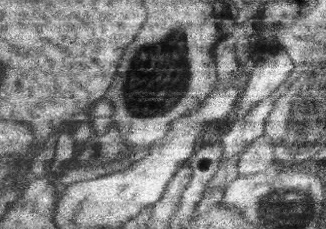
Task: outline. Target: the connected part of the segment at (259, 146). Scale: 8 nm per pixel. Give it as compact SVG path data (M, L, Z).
M266 134L258 138L242 154L240 176L251 176L266 172L270 167L276 166L276 146Z

